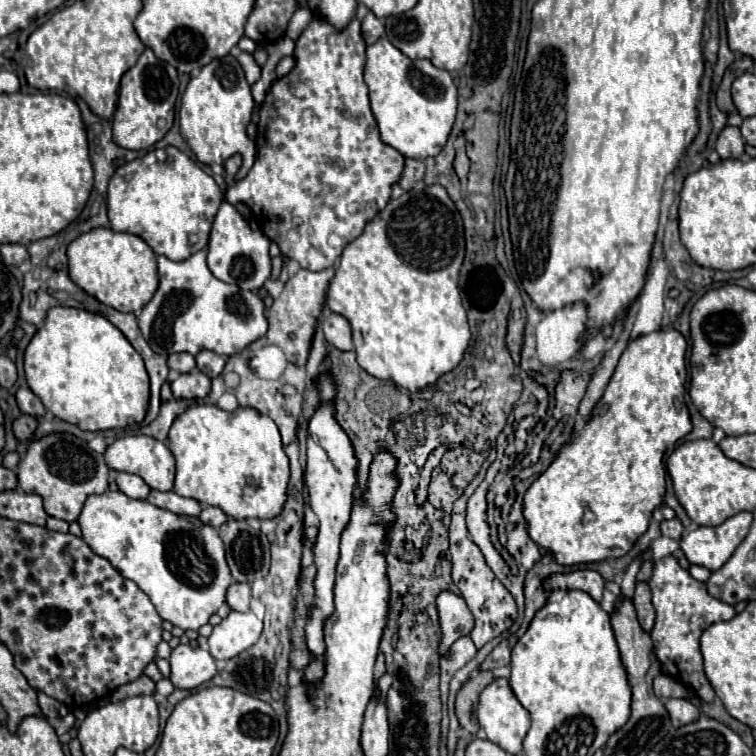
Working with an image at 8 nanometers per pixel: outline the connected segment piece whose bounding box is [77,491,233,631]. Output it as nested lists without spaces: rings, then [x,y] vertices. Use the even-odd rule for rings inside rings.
[[[105,491],[101,495],[89,495],[85,507],[77,519],[81,527],[81,539],[127,579],[135,581],[145,591],[161,619],[171,621],[181,629],[197,631],[209,621],[213,613],[225,603],[227,587],[233,583],[233,575],[225,561],[225,547],[215,527],[205,525],[199,517],[175,515],[167,509],[155,507],[149,501],[131,499],[121,491]]]

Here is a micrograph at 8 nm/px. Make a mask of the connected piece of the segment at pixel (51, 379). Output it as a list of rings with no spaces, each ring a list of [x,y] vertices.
[[[51,307],[43,325],[25,349],[25,377],[31,391],[57,419],[77,425],[83,431],[105,431],[141,423],[149,403],[149,375],[141,355],[127,337],[105,317],[75,307]]]

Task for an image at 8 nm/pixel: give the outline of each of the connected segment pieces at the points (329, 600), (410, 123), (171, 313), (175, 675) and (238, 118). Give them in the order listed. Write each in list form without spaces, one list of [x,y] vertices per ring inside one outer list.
[[[321,375],[321,383],[327,383],[327,385],[317,385],[321,401],[319,401],[317,411],[309,419],[307,469],[305,469],[311,509],[319,517],[319,535],[317,535],[317,541],[313,547],[313,561],[317,565],[315,609],[311,609],[311,615],[305,621],[305,637],[307,637],[307,647],[313,655],[313,661],[311,661],[311,667],[307,667],[307,671],[303,673],[303,679],[311,685],[323,677],[323,651],[325,651],[323,623],[325,623],[327,615],[331,615],[331,611],[333,611],[333,581],[335,581],[335,565],[339,559],[339,537],[351,515],[351,499],[353,499],[353,489],[357,485],[357,459],[355,459],[351,441],[334,417],[333,399],[337,395],[337,387],[331,381],[331,377],[327,377],[327,375]]]
[[[383,35],[367,47],[365,83],[369,87],[371,111],[387,145],[411,159],[435,157],[445,147],[458,104],[457,87],[447,71],[437,69],[429,59],[409,59]]]
[[[205,251],[179,263],[159,257],[157,265],[159,289],[137,317],[139,329],[155,353],[187,351],[197,355],[209,349],[229,357],[241,353],[249,343],[267,333],[269,323],[263,297],[257,291],[243,291],[237,285],[217,279],[205,263]]]
[[[179,643],[171,657],[171,681],[179,689],[195,689],[197,685],[209,681],[215,673],[215,659],[209,651],[201,649],[199,645],[183,645]]]
[[[225,55],[205,65],[199,75],[191,77],[178,111],[180,132],[201,163],[223,165],[231,155],[241,153],[247,161],[247,169],[251,169],[257,155],[255,143],[247,137],[251,113],[251,85],[247,83],[239,61],[233,55]]]

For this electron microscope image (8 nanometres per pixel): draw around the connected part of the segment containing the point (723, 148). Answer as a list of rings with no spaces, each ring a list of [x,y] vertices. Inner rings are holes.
[[[725,125],[723,131],[719,133],[717,145],[715,145],[717,153],[721,159],[731,159],[731,157],[741,157],[745,151],[745,141],[741,137],[739,127],[733,125]]]

